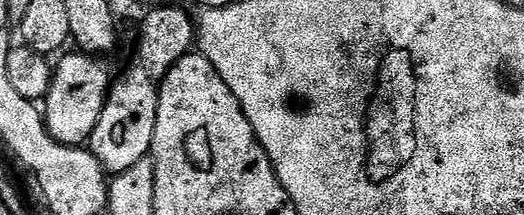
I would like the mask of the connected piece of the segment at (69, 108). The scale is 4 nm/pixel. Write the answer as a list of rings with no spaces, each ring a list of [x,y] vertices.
[[[82,51],[74,52],[59,66],[54,66],[51,87],[45,98],[45,120],[47,130],[60,143],[79,147],[90,142],[97,127],[97,119],[101,119],[101,111],[107,102],[107,90],[113,84],[113,77],[112,74],[107,74],[106,67],[99,62],[102,60]]]

